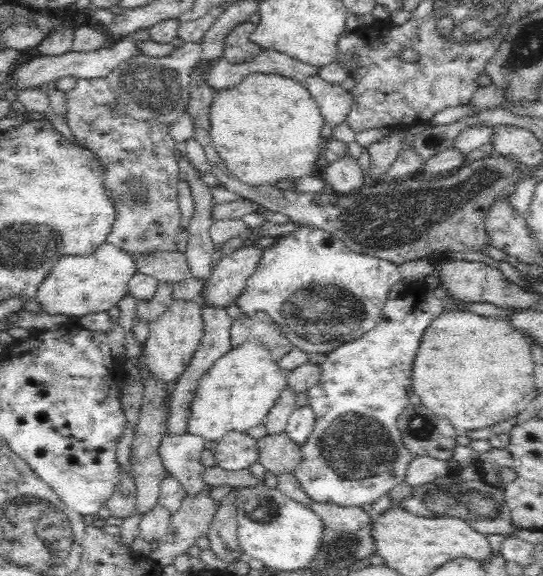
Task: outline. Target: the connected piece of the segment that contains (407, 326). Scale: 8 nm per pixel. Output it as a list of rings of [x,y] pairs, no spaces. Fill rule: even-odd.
[[[421,285],[416,287],[420,288],[418,299],[388,299],[376,328],[359,340],[349,341],[336,348],[336,351],[329,352],[326,362],[321,364],[320,381],[307,391],[308,405],[316,419],[308,440],[301,446],[302,463],[296,468],[295,476],[313,502],[345,507],[371,505],[384,494],[392,493],[396,486],[405,481],[415,455],[403,443],[398,418],[409,406],[408,388],[412,386],[412,364],[418,346],[432,320],[436,320],[446,310],[458,310],[458,302],[465,303],[450,295],[442,285],[434,290]]]

